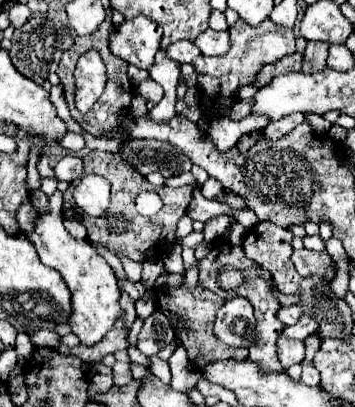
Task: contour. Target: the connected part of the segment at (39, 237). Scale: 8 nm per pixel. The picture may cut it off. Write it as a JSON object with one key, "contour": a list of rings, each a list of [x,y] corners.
{"contour":[[[56,190],[50,196],[48,210],[36,216],[34,232],[28,234],[28,240],[34,244],[40,262],[48,268],[58,270],[68,284],[68,290],[72,294],[72,314],[68,316],[68,326],[72,328],[72,334],[76,334],[82,344],[94,346],[106,336],[106,332],[114,326],[116,318],[122,314],[118,306],[120,290],[116,286],[114,270],[108,266],[108,262],[98,256],[96,248],[90,242],[78,242],[72,238],[62,225],[62,213],[63,194]]]}

